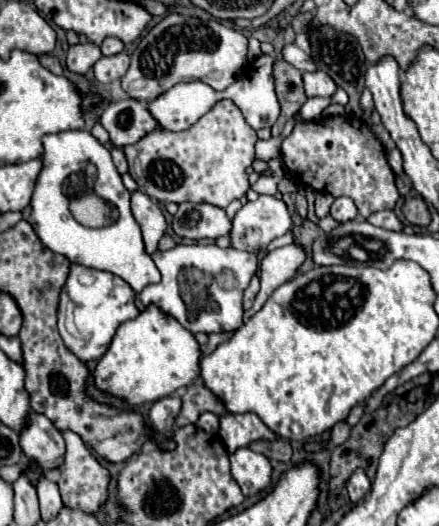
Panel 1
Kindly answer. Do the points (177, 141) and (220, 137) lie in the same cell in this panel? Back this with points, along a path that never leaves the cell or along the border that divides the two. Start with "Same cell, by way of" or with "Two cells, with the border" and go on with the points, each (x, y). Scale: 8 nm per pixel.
Same cell, by way of (198, 143)

